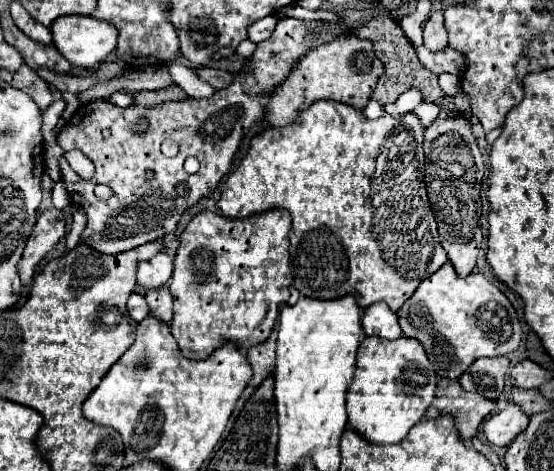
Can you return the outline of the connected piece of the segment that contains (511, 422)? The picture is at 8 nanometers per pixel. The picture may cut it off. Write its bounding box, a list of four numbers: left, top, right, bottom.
[484,403,530,447]

